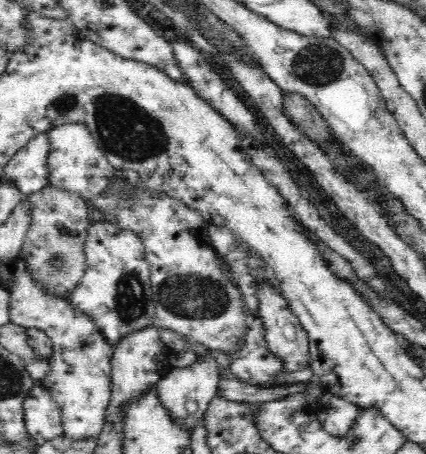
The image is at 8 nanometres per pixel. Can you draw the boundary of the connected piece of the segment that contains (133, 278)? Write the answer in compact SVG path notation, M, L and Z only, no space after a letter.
M105 218L98 222L92 221L86 232L86 270L68 298L74 308L85 312L94 320L102 334L114 345L122 336L142 330L154 322L155 300L150 263L137 232L122 228L117 222L110 222Z

